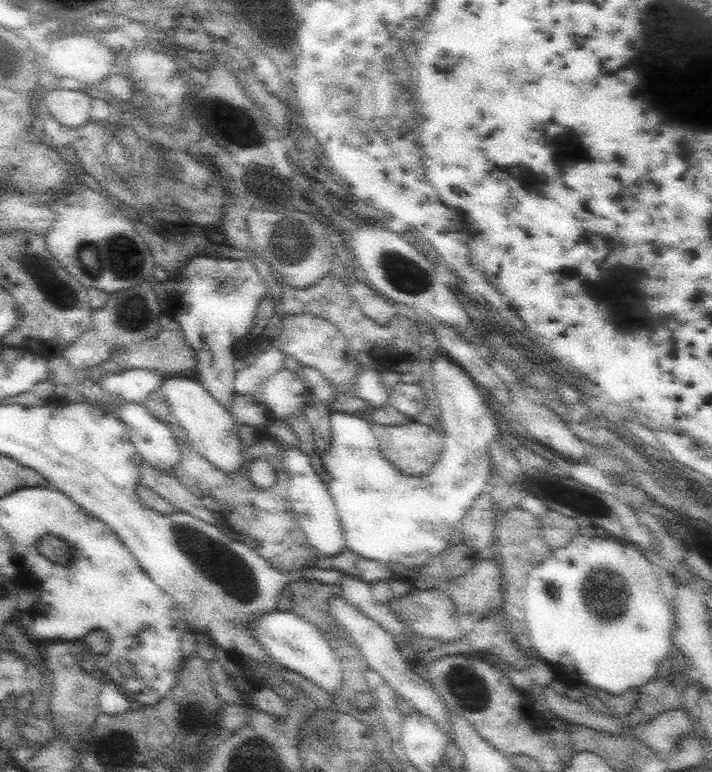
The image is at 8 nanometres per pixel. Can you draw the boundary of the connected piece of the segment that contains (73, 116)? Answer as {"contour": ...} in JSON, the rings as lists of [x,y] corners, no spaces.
{"contour":[[[51,90],[45,96],[47,110],[63,126],[79,128],[89,120],[91,96],[81,90]]]}

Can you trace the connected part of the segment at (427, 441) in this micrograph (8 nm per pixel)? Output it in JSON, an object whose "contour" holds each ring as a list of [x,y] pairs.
{"contour":[[[365,410],[357,416],[371,426],[371,432],[377,438],[377,446],[379,446],[381,454],[387,460],[391,460],[401,474],[423,476],[423,474],[429,474],[433,470],[433,466],[437,464],[441,450],[443,450],[443,438],[435,430],[431,430],[429,426],[419,424],[419,422],[399,424],[399,426],[379,426],[379,424],[375,424],[375,420],[369,414],[365,414]]]}

